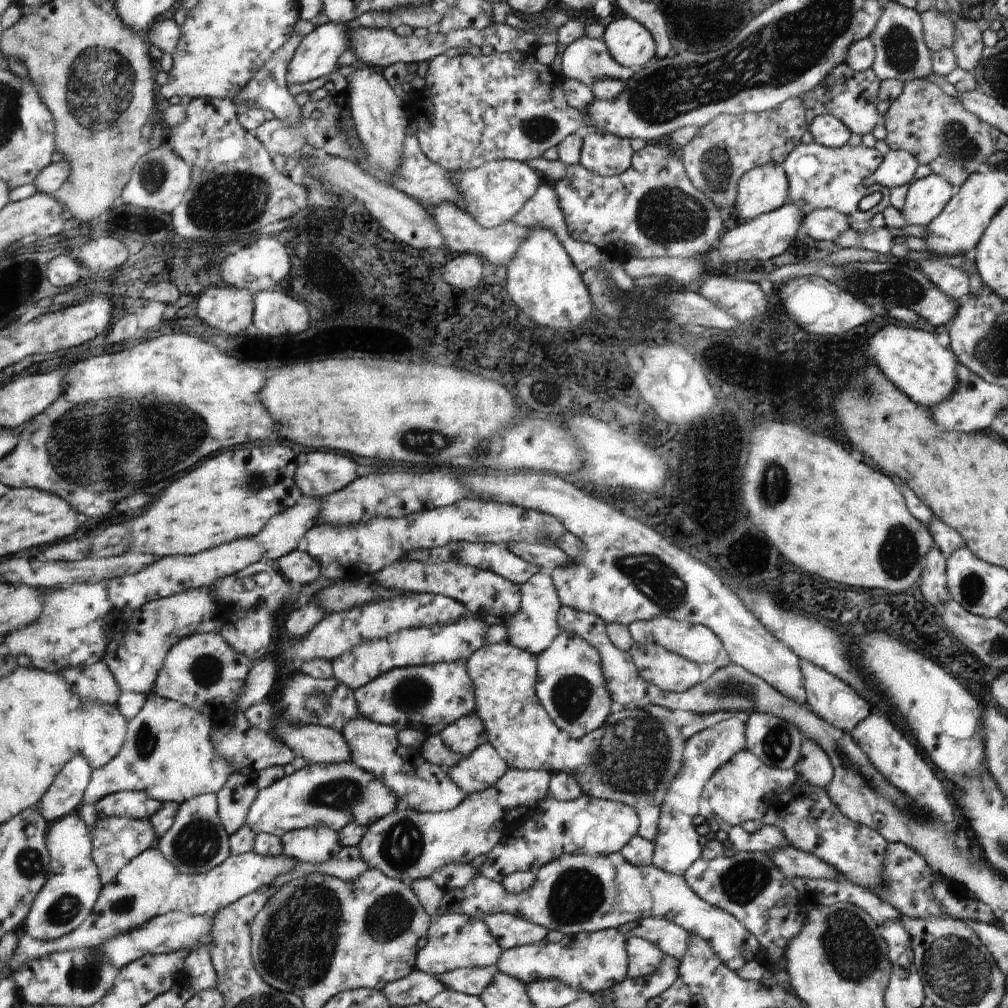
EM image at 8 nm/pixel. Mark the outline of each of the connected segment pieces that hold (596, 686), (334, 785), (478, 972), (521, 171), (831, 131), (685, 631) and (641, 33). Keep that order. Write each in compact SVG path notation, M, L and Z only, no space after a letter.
M563 632L539 655L540 684L535 684L535 691L540 692L539 701L548 708L548 716L556 720L555 724L572 739L580 739L603 726L611 714L612 702L598 651L583 638Z
M352 762L342 763L310 763L301 770L292 772L290 776L280 778L275 784L260 789L256 799L252 802L248 812L247 826L257 834L268 834L282 837L286 832L318 826L331 827L336 832L347 827L348 824L362 824L370 826L384 816L391 815L396 810L407 809L404 802L399 803L394 792L387 785L382 784L372 773L360 768Z
M496 965L488 967L458 968L443 975L436 976L445 988L456 990L463 994L480 996L495 982L499 968Z
M510 159L494 160L476 169L456 171L453 178L466 204L465 212L472 214L484 228L499 227L512 221L522 206L534 196L540 184L540 178L528 164Z
M820 114L816 115L809 125L809 132L814 137L815 143L824 147L838 148L838 146L844 147L848 142L851 130L836 116Z
M659 616L656 619L647 621L636 621L627 627L634 643L638 645L660 645L671 653L676 653L693 663L706 664L709 669L712 668L718 652L723 648L723 644L714 632L702 624L688 623L686 621Z
M630 17L611 22L602 40L615 61L626 68L639 70L655 58L655 38L648 28Z

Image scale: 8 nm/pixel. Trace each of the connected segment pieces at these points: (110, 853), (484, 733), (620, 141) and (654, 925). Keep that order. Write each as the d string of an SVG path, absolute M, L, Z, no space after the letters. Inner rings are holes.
M99 817L97 824L91 831L94 843L94 856L99 865L103 884L106 886L112 884L120 875L120 872L136 858L140 857L150 848L155 848L158 832L154 828L151 820L140 820L140 818L104 818Z
M475 712L443 728L439 736L449 750L466 757L488 743L488 730Z
M589 126L582 134L584 144L579 164L590 172L604 177L615 176L631 166L634 156L631 140L602 133L594 126Z
M647 917L624 924L619 928L624 938L644 938L658 946L664 955L670 954L680 961L688 951L691 934L666 918Z

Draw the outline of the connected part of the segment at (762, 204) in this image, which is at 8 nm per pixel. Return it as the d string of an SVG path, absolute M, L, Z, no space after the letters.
M769 163L752 168L740 180L734 217L748 221L784 207L790 187L782 164Z

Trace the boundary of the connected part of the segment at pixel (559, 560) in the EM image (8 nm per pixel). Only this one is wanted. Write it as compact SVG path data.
M510 543L508 548L522 560L530 564L539 566L542 570L548 571L556 567L563 567L571 562L564 551L561 551L556 545L544 543Z

